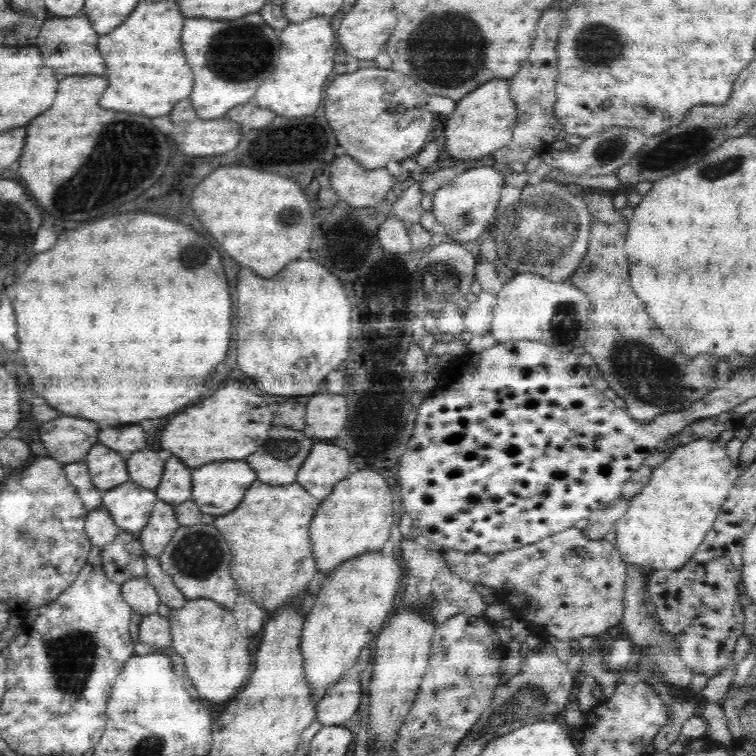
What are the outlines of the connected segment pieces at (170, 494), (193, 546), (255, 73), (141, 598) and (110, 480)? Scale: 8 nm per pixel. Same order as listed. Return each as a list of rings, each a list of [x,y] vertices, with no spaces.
[[[170,458],[165,464],[162,481],[155,491],[158,499],[174,505],[192,500],[192,468],[178,458]]]
[[[195,524],[180,526],[168,547],[158,558],[164,573],[172,577],[175,585],[187,599],[208,598],[220,603],[224,608],[235,611],[236,582],[230,578],[230,548],[224,536],[213,525]]]
[[[260,14],[232,20],[186,18],[182,28],[182,46],[188,66],[194,72],[196,84],[190,100],[196,108],[196,114],[202,120],[225,117],[231,108],[252,100],[258,86],[276,68],[274,56],[278,44],[276,30],[266,26]]]
[[[132,578],[121,585],[124,600],[131,606],[131,610],[139,615],[154,615],[160,606],[159,594],[145,578]]]
[[[96,444],[86,456],[86,464],[90,468],[91,481],[102,491],[111,490],[130,480],[124,458],[108,446]]]

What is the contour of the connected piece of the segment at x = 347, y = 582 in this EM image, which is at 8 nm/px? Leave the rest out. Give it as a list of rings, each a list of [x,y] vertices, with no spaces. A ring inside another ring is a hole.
[[[381,551],[348,559],[326,575],[301,632],[303,673],[310,688],[328,690],[339,682],[344,670],[354,667],[362,648],[377,638],[390,619],[401,578],[402,569],[394,554],[383,556]]]

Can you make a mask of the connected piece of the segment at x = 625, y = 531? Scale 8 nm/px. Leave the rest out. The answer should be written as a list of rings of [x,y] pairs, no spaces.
[[[699,438],[674,449],[660,466],[653,468],[650,481],[643,491],[632,498],[630,508],[614,528],[617,532],[615,546],[624,563],[642,569],[676,570],[692,559],[703,544],[708,530],[713,528],[725,500],[739,478],[737,465],[734,465],[727,454],[723,442]]]

